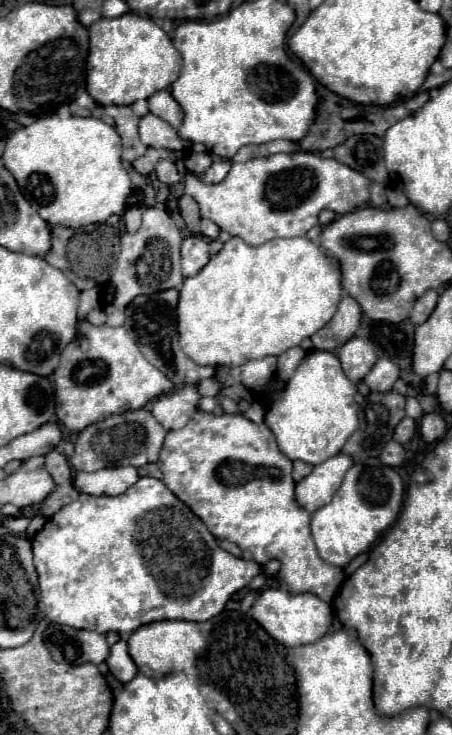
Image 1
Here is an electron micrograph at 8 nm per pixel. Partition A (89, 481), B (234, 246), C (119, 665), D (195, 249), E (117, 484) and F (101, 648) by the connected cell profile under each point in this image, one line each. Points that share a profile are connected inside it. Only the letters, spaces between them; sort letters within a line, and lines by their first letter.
A E
B
C
D
F

